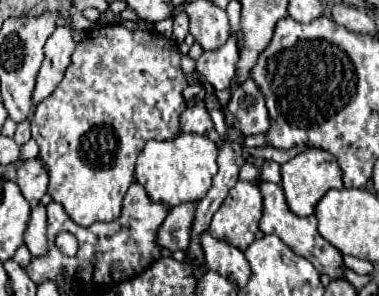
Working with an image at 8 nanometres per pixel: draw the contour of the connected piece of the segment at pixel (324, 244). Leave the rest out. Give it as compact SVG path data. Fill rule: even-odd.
M257 182L259 188L261 188L261 194L263 194L263 218L259 222L259 228L263 234L275 234L279 236L295 254L307 258L315 270L319 274L327 274L329 278L333 280L339 280L339 278L345 278L345 262L343 262L343 254L333 246L329 244L319 232L317 232L317 218L315 216L307 216L307 218L301 218L301 216L295 216L287 202L285 202L285 194L283 194L283 188L279 184L271 184L271 182Z

